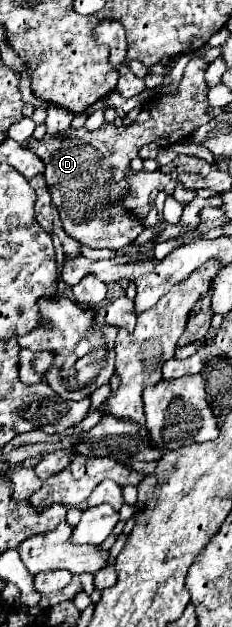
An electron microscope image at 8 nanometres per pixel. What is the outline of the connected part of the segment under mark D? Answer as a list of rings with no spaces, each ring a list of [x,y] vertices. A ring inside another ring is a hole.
[[[195,55],[189,61],[177,91],[151,97],[143,105],[139,117],[127,127],[105,123],[97,131],[87,131],[85,127],[67,129],[57,135],[45,135],[45,139],[29,145],[29,149],[45,163],[45,181],[69,237],[93,249],[119,249],[133,243],[137,235],[143,233],[145,227],[137,221],[137,217],[129,217],[129,213],[121,213],[121,209],[117,209],[117,201],[121,201],[127,189],[125,173],[131,171],[131,159],[143,145],[157,143],[167,149],[173,143],[193,135],[201,125],[213,121],[207,113],[209,87],[203,77],[205,69],[207,61]]]

